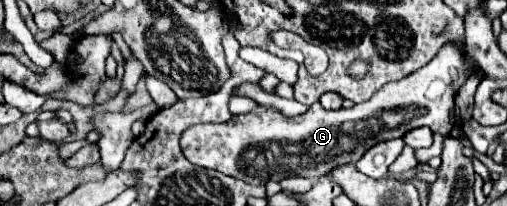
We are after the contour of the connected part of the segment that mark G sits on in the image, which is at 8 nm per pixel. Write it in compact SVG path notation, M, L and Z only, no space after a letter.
M448 42L426 66L402 80L384 84L370 100L352 108L324 110L320 102L314 102L304 114L286 118L272 108L260 106L260 110L234 116L224 124L194 124L182 134L180 146L196 166L224 172L254 186L270 180L280 182L288 176L320 178L334 166L358 162L376 142L400 138L412 128L428 126L433 133L449 134L454 127L454 97L468 74L468 54L460 44Z

